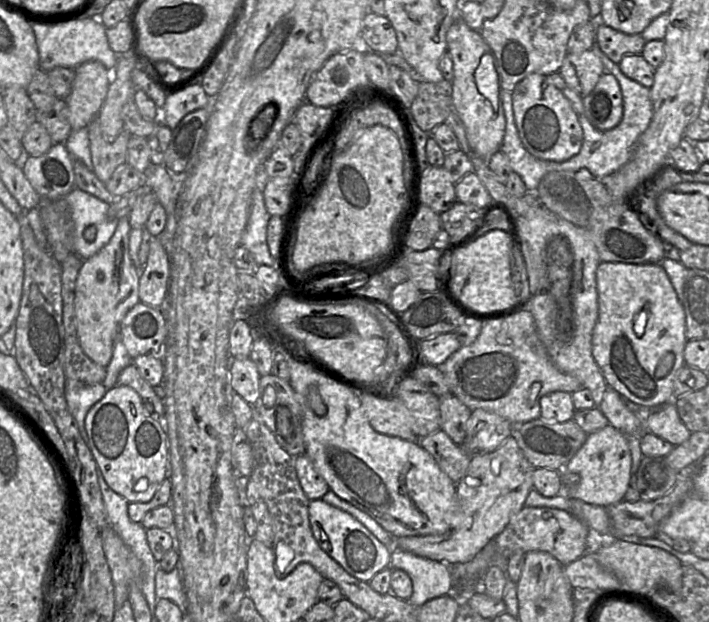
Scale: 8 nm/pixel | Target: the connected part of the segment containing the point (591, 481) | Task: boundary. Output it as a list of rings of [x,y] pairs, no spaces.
[[[608,424],[604,428],[588,434],[585,443],[561,471],[578,474],[580,483],[573,493],[566,493],[569,498],[585,503],[609,507],[624,500],[631,474],[631,452],[627,437],[618,429]]]

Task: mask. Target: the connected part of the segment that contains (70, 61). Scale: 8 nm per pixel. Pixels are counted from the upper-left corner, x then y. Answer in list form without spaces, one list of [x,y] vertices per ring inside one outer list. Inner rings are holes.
[[[83,17],[80,19],[72,20],[57,25],[43,25],[32,24],[32,29],[35,34],[35,39],[39,53],[39,68],[46,72],[52,70],[55,67],[67,67],[75,69],[78,65],[96,60],[101,62],[109,71],[114,71],[118,62],[118,55],[125,55],[129,53],[115,53],[109,46],[106,27],[100,22],[98,18]]]

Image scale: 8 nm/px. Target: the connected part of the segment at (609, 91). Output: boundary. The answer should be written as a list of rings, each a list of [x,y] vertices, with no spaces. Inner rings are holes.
[[[604,72],[593,90],[583,98],[583,115],[596,129],[616,127],[623,116],[623,98],[617,79]]]

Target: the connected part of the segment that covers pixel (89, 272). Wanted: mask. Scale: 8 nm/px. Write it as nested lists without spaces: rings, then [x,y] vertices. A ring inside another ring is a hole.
[[[129,217],[120,218],[108,244],[83,261],[76,281],[75,315],[80,345],[85,354],[102,367],[107,367],[111,361],[122,320],[140,301],[140,276],[129,254],[131,229]]]

